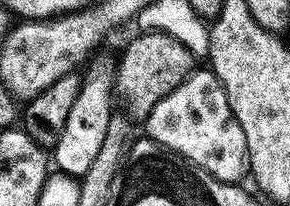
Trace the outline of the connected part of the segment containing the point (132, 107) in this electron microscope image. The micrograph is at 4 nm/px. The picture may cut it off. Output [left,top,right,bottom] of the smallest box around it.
[113,31,197,121]

